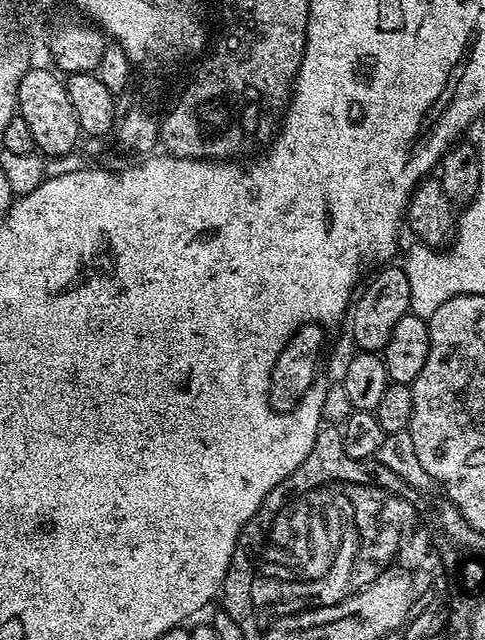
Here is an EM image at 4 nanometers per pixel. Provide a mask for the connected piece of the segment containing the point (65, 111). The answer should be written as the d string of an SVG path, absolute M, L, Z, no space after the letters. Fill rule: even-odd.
M30 68L25 71L17 89L17 114L27 120L31 136L35 136L35 144L41 154L72 155L83 138L79 120L75 116L75 108L71 108L71 96L67 96L64 81L60 77L57 79L58 75L52 69L49 70Z

